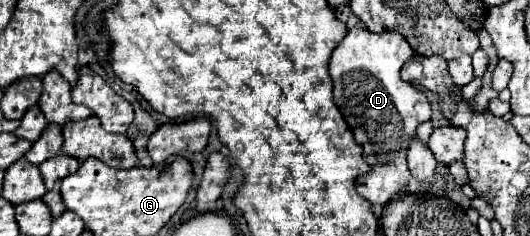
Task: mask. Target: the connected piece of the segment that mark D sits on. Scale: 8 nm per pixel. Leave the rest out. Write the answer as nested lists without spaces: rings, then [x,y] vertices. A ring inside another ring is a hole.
[[[355,26],[337,44],[329,62],[335,102],[351,126],[355,140],[363,142],[363,156],[371,166],[371,172],[357,180],[357,192],[375,206],[385,206],[399,190],[407,188],[411,178],[405,160],[409,140],[421,122],[431,120],[427,96],[399,76],[411,56],[413,50],[399,32],[375,34],[363,26]]]

